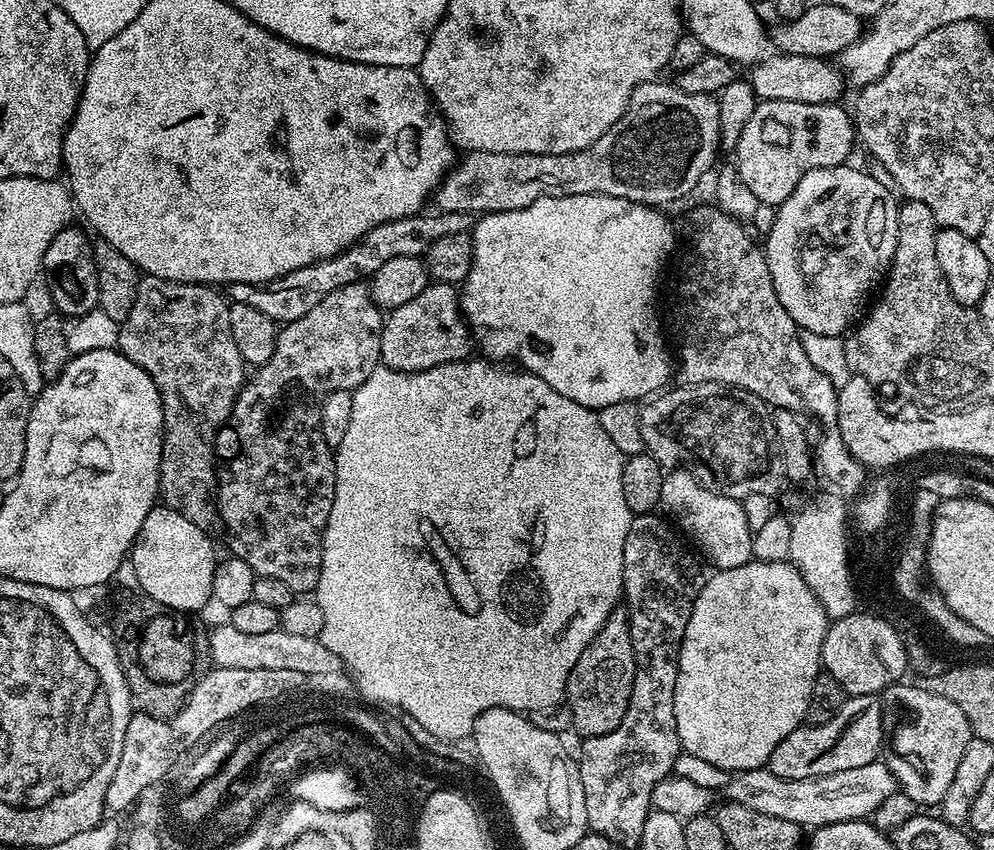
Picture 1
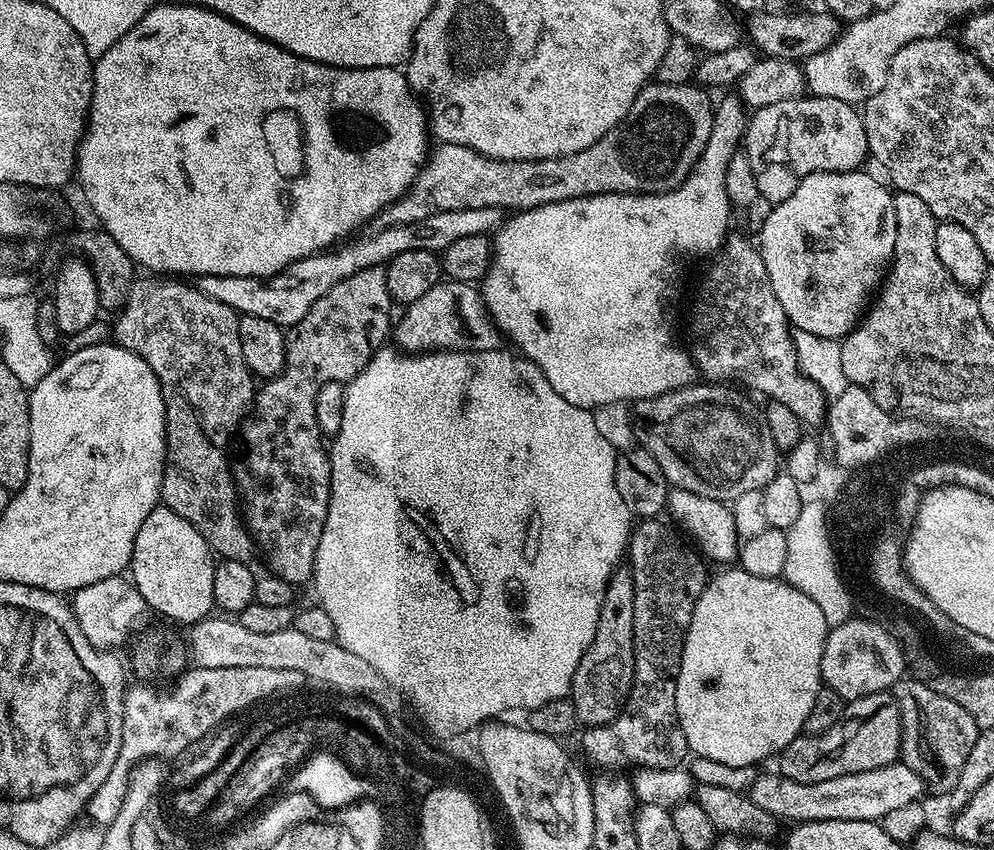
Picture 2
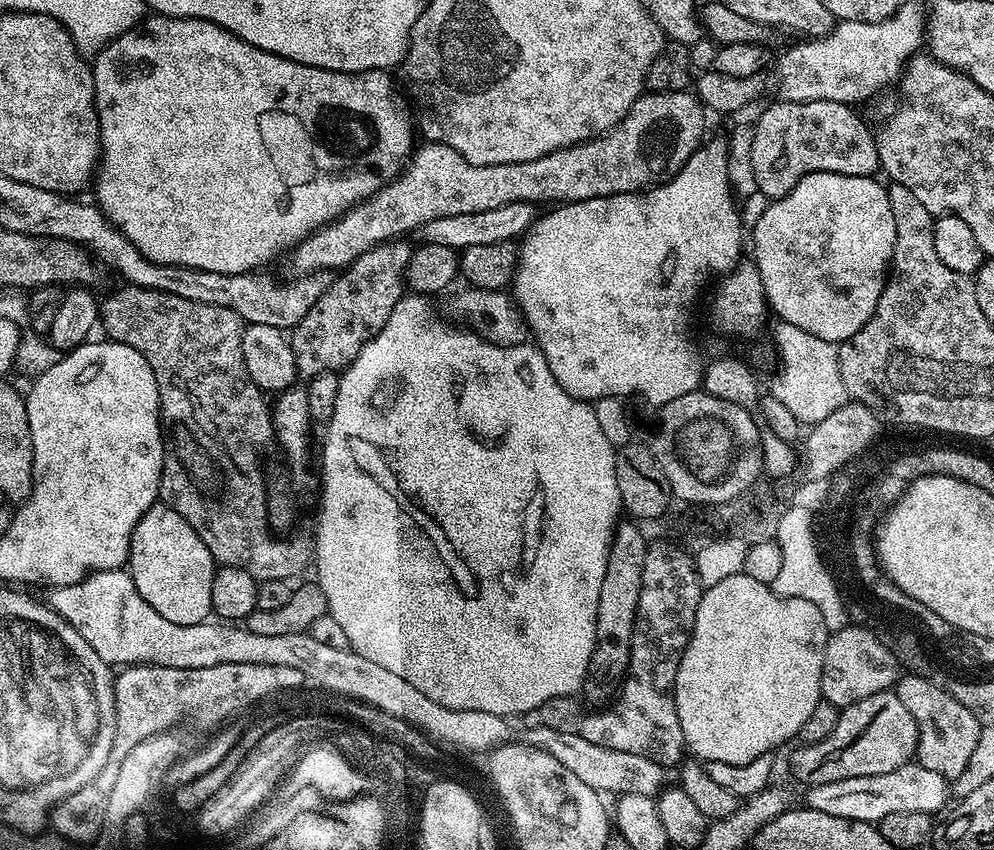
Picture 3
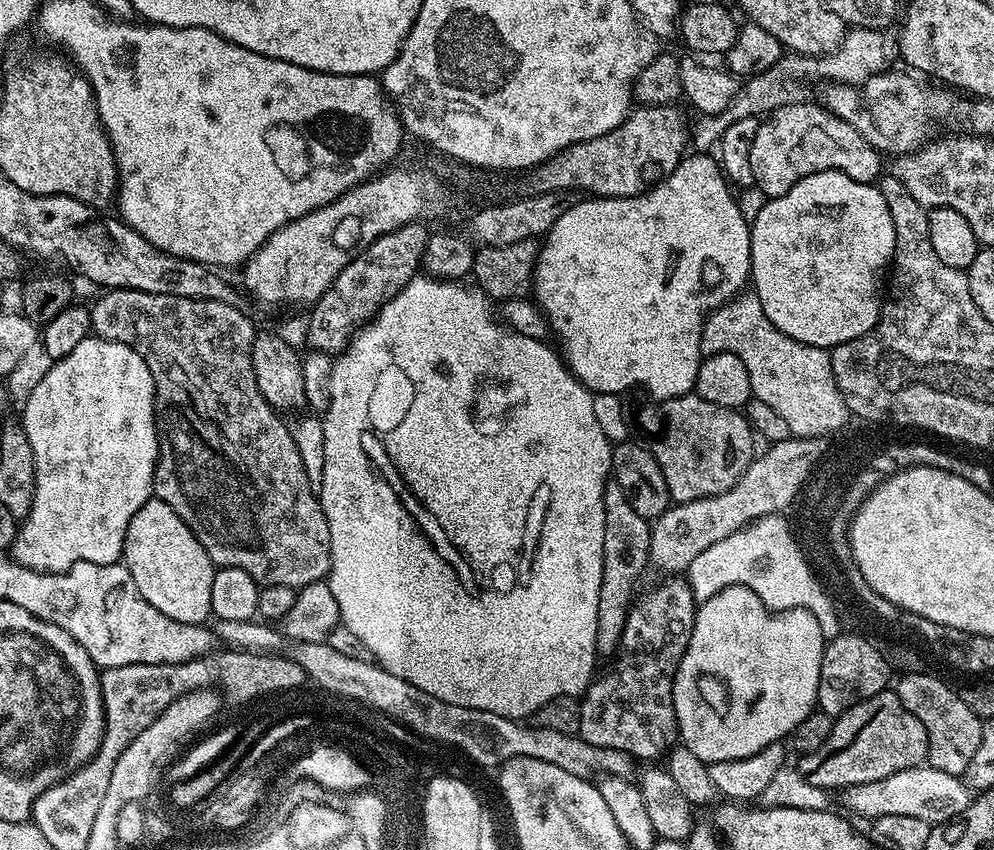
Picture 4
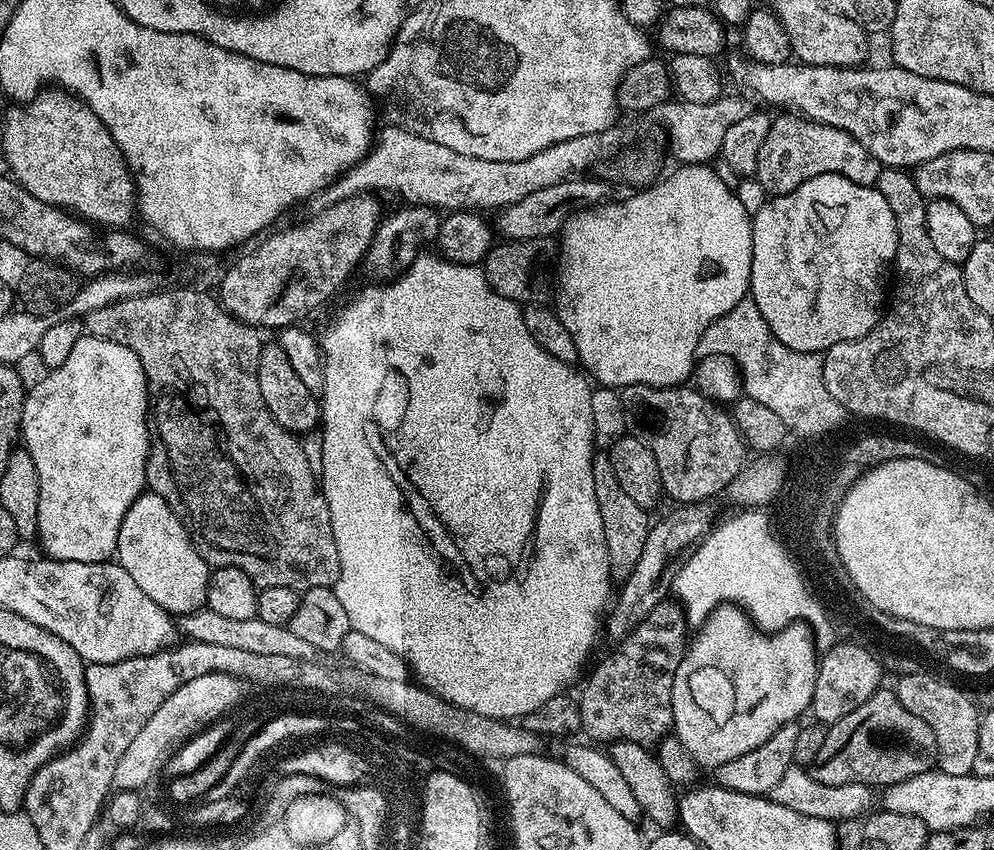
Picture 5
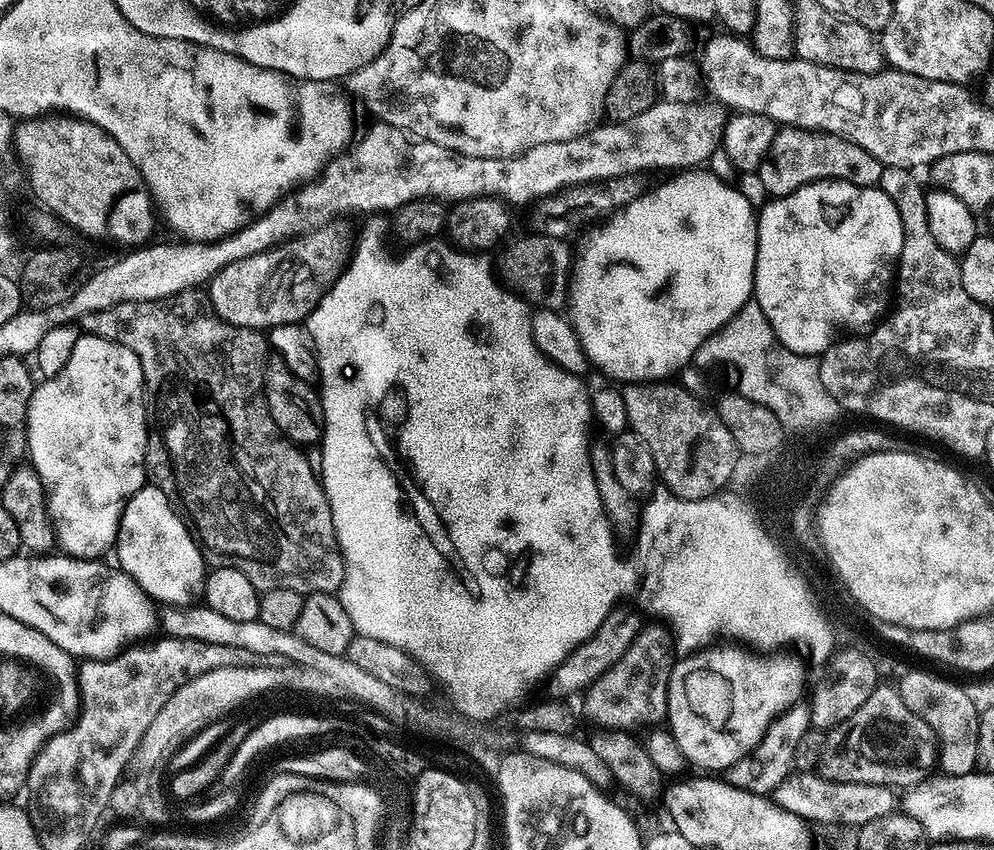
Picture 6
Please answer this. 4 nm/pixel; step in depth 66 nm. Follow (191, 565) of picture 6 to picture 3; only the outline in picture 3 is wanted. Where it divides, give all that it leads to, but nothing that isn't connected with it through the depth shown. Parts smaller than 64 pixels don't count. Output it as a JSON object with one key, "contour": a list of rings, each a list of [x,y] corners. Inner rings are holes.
{"contour":[[[163,502],[153,504],[146,514],[134,526],[132,531],[132,541],[128,551],[127,571],[130,573],[134,586],[138,586],[138,594],[162,614],[162,618],[167,618],[170,622],[178,622],[178,626],[194,626],[205,623],[213,615],[212,611],[212,583],[218,565],[212,559],[210,550],[206,550],[206,542],[194,534],[190,522],[182,518],[175,510]]]}

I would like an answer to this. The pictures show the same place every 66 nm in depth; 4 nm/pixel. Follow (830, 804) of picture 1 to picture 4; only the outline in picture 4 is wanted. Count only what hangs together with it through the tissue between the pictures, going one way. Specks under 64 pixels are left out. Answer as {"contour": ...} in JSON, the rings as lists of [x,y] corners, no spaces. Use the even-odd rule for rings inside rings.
{"contour":[[[931,766],[898,770],[898,774],[890,774],[890,778],[843,789],[839,796],[850,811],[860,816],[875,818],[886,814],[906,814],[909,818],[922,818],[922,822],[933,826],[943,825],[960,816],[974,799],[961,777],[951,776]]]}

